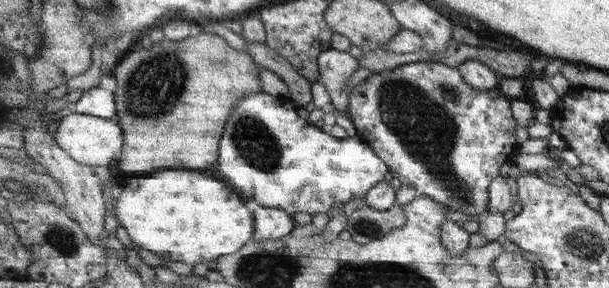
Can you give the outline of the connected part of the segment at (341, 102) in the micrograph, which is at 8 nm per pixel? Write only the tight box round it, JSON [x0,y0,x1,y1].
[318,47,361,114]

